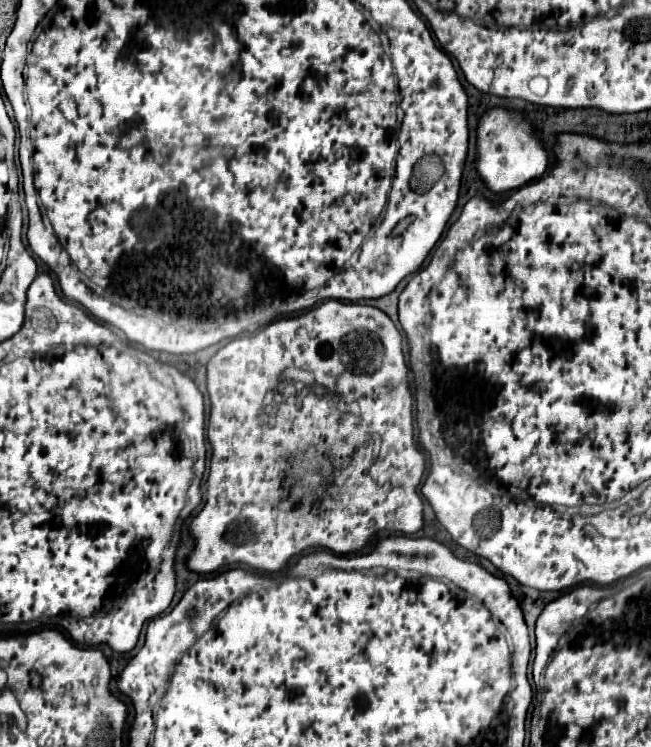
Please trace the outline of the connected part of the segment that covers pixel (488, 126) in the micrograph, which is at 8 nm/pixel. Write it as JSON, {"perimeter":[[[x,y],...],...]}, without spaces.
{"perimeter":[[[503,108],[489,110],[477,128],[477,172],[491,192],[507,192],[525,186],[531,180],[543,176],[549,164],[549,154],[543,144],[535,138],[531,122],[527,122],[521,114],[509,112]]]}

